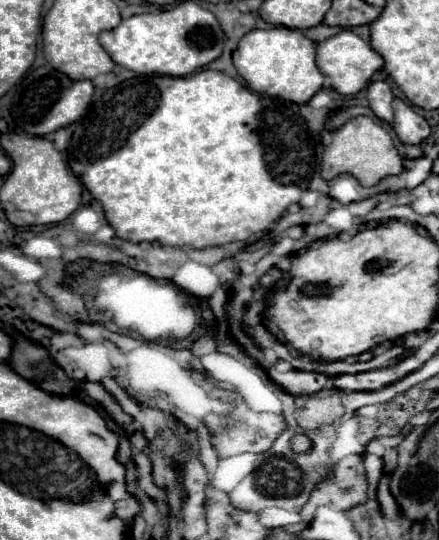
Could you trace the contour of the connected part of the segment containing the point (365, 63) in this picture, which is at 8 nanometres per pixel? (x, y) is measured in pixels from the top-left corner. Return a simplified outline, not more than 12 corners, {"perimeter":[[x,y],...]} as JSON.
{"perimeter":[[344,29],[318,43],[316,65],[356,95],[384,59]]}

